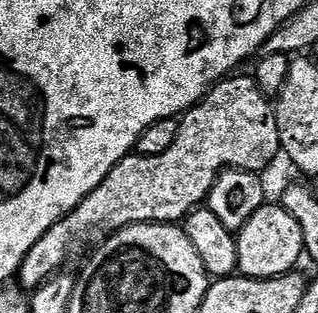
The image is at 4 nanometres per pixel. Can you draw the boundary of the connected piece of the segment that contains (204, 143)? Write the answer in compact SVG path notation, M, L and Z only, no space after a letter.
M229 75L216 82L203 101L183 114L178 139L174 139L170 151L153 157L123 157L74 211L65 213L57 225L30 247L18 274L25 290L35 291L45 285L95 237L107 238L127 225L183 222L193 209L207 202L208 193L225 169L263 174L264 168L281 156L276 110L269 94L258 87L255 76L236 76L240 75Z

